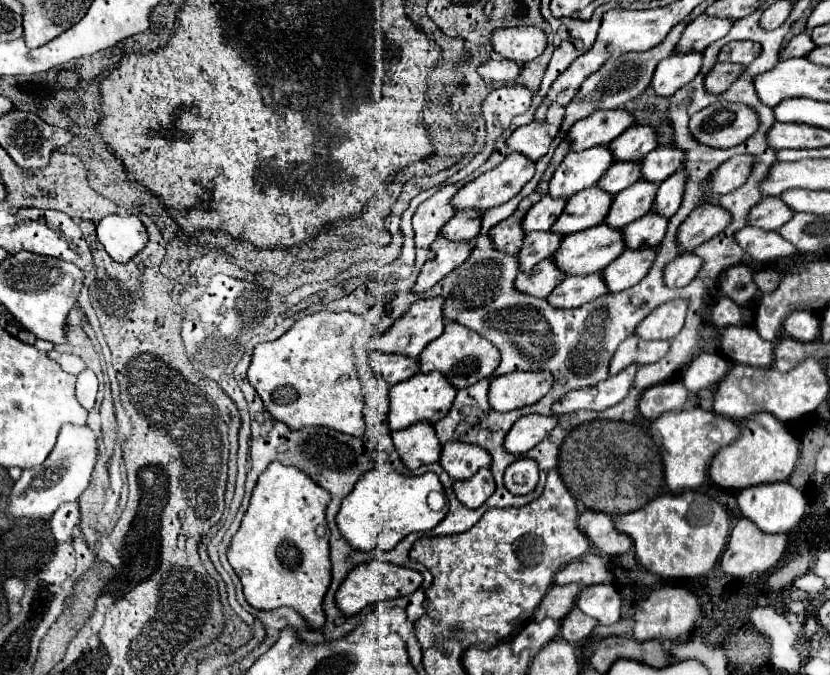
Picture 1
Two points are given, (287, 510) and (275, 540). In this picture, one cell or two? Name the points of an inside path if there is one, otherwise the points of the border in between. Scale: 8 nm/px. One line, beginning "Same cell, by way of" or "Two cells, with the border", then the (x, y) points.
Same cell, by way of (281, 526)

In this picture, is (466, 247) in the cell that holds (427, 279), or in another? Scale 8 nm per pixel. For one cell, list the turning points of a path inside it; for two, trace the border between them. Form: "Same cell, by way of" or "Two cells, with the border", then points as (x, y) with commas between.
Same cell, by way of (448, 260)

